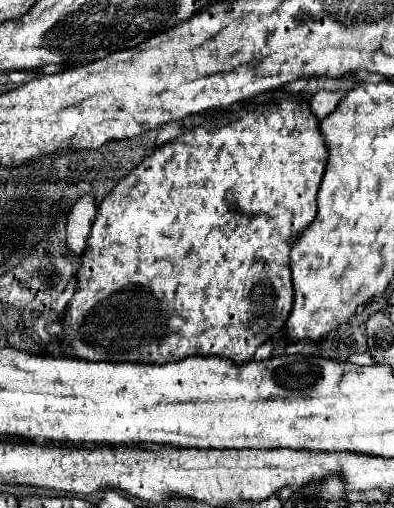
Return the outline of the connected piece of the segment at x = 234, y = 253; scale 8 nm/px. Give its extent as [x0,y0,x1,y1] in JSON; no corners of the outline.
[59,95,327,365]

